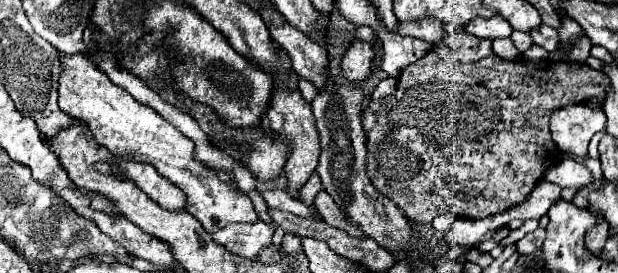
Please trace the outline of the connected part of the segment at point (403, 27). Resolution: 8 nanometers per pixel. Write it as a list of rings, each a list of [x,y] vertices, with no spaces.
[[[424,18],[424,20],[414,20],[414,22],[400,22],[400,36],[412,36],[420,38],[426,42],[436,44],[440,38],[444,38],[444,24],[436,18]]]

